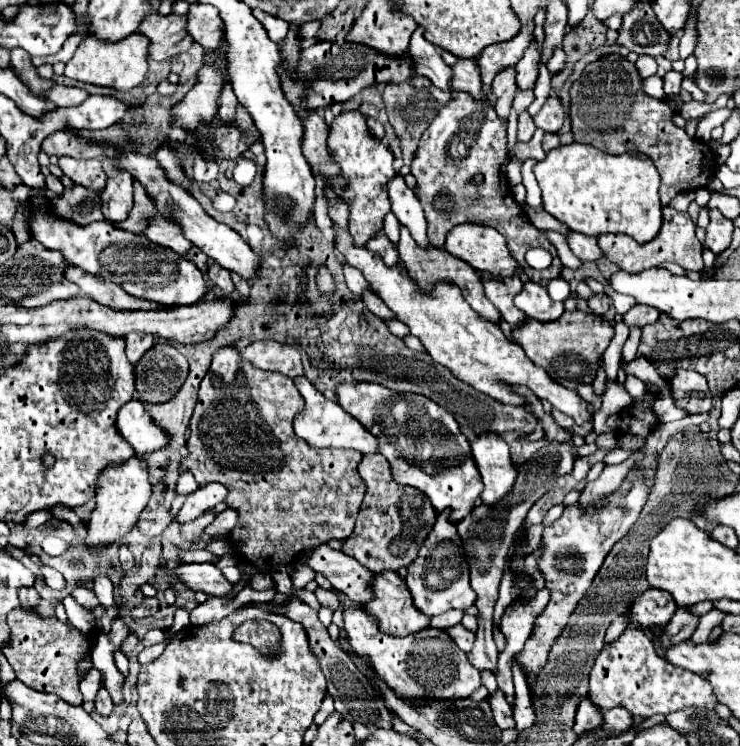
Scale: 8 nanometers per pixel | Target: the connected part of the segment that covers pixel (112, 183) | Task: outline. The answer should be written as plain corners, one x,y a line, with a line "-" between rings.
109,157
103,159
103,169
107,173
107,187
101,193
101,211
107,221
121,223
133,207
133,179
125,171
115,171

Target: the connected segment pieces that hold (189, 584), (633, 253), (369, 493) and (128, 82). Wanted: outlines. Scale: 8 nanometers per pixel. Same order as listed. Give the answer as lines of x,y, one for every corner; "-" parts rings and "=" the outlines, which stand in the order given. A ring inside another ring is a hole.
213,563
179,565
171,573
177,577
179,583
183,583
183,587
191,591
203,591
207,595
227,597
233,589
233,583
229,583
=
663,207
661,231
659,231
657,239
653,239
649,243
641,245
629,235
599,235
597,239
599,239
601,249
605,251
605,257
627,273
641,273
649,267
657,267
659,263
665,263
665,261
677,263
683,269
691,269
691,271
701,271
705,267
703,265
703,245
695,237
695,223
691,221
689,213
679,213
673,207
=
379,453
377,455
363,455
363,459
359,463
359,475
361,475
361,479
365,479
367,491
365,491
365,499
361,503
355,531
343,543
343,553
349,557
355,557
371,573
383,573
383,571
397,573
401,567
407,567
409,563
413,563
417,559
421,543
429,537
429,531
433,529
433,523
437,519
437,511
431,505
431,501
427,505
425,497
419,499
419,495
413,493
417,489
397,485
391,477
391,469
389,469
387,459
-
415,517
423,517
427,521
427,525
419,531
413,529
413,525
411,525
411,521
=
87,35
81,45
77,47
73,59
65,67
65,77
81,81
81,83
91,83
99,87
113,87
119,91
129,91
145,79
147,73
147,51
149,51
149,39
145,35
129,35
121,39
119,43
107,43
101,41
93,35

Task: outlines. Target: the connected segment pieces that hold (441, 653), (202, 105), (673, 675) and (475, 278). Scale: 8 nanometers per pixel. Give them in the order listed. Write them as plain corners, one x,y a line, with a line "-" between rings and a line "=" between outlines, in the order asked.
363,609
345,611
345,631
357,655
367,655
375,673
407,703
465,699
479,685
479,671
467,661
467,655
453,643
445,631
421,631
409,637
391,637
379,631
377,621
=
203,65
199,69
199,81
185,95
181,103
173,107
173,127
193,131
201,121
211,121
219,109
219,97
223,89
223,73
215,67
=
627,627
615,643
603,647
591,669
589,683
589,699
597,703
599,709
623,705
633,715
641,717
651,717
655,713
667,715
685,707
715,709
717,705
711,685
703,677
681,667
673,667
671,663
665,663
665,659
655,653
651,639
637,627
=
401,227
401,241
399,241
397,251
399,251
399,259
403,261
405,269
409,271
409,275
413,277
413,281
417,281
417,285
419,285
423,291
431,293
433,287
435,287
439,281
449,281
449,283
453,283
453,285
457,285
457,287
461,289
461,293
463,293
463,297
467,299
467,303
469,303
479,315
483,315
485,319
489,319
489,321
493,321
493,323
497,323
497,325
501,323
501,313
499,313
499,311
493,307
493,303
483,295
481,277
479,277
477,271
473,271
473,267
469,267
469,263
465,263
465,261
461,261
461,259
455,259
455,257
449,255
445,249
435,249
435,247
421,249
421,247
413,241
413,237
409,237
407,227

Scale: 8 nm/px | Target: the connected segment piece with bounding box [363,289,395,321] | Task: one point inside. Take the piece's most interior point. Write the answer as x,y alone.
373,302

